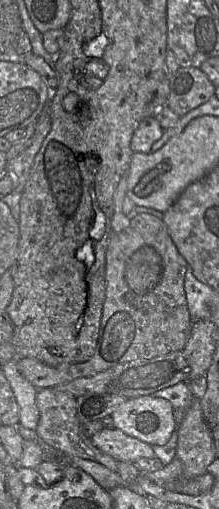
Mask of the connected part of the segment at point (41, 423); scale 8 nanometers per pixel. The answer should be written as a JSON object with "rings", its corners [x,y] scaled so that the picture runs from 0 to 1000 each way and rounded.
{"rings":[[[247,760],[174,764],[164,796],[178,807],[164,851],[210,872],[311,894],[452,910],[534,929],[589,953],[621,947],[644,927],[616,910],[521,902],[438,880],[411,866],[411,861],[374,851],[352,817],[347,782],[338,778],[269,768]]]}

